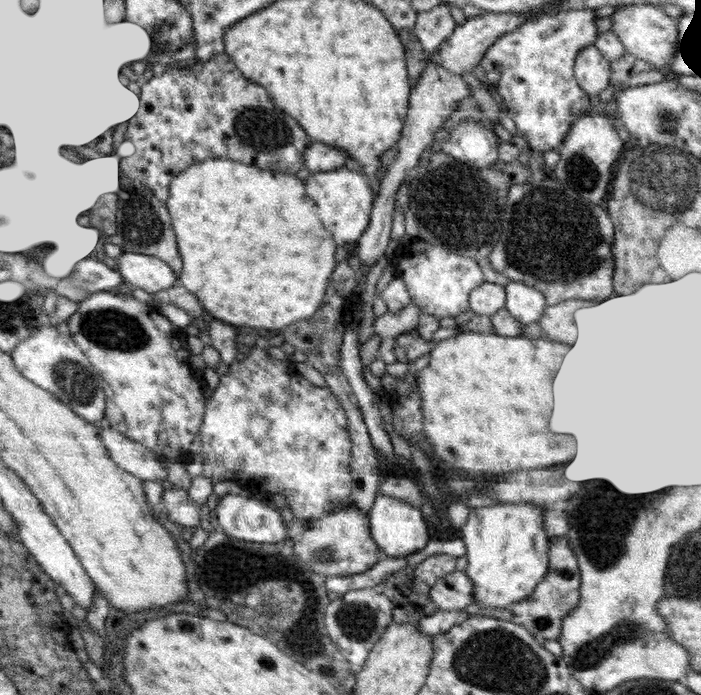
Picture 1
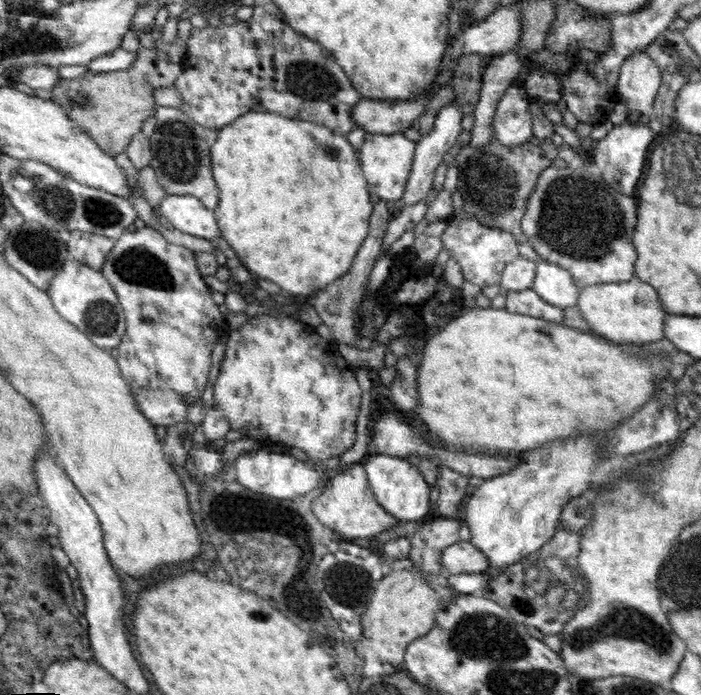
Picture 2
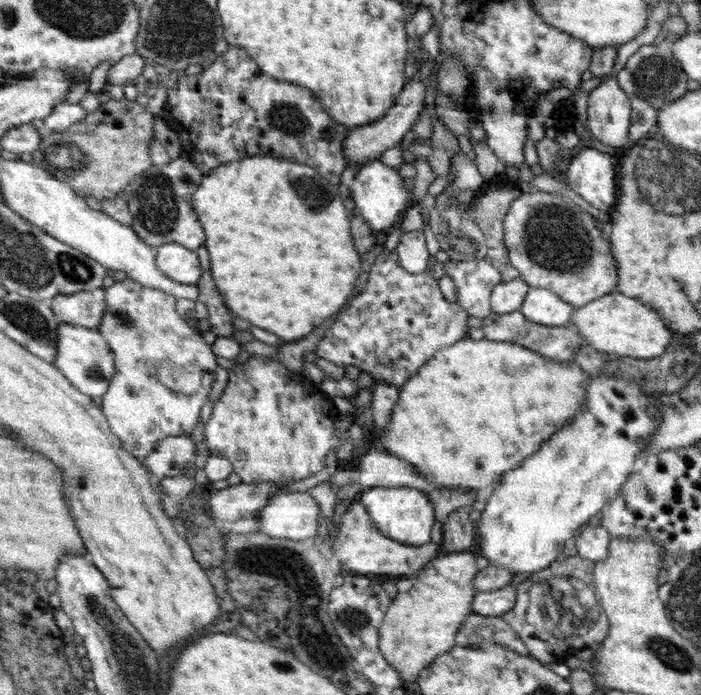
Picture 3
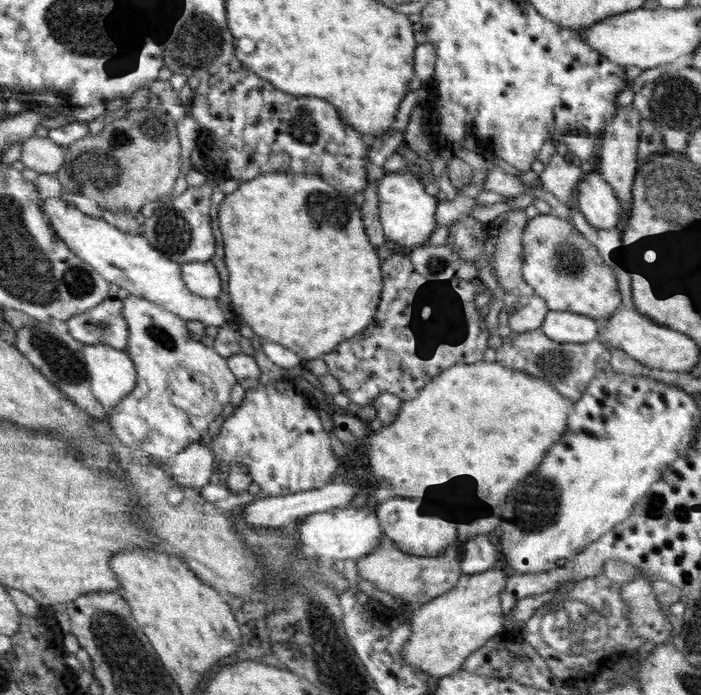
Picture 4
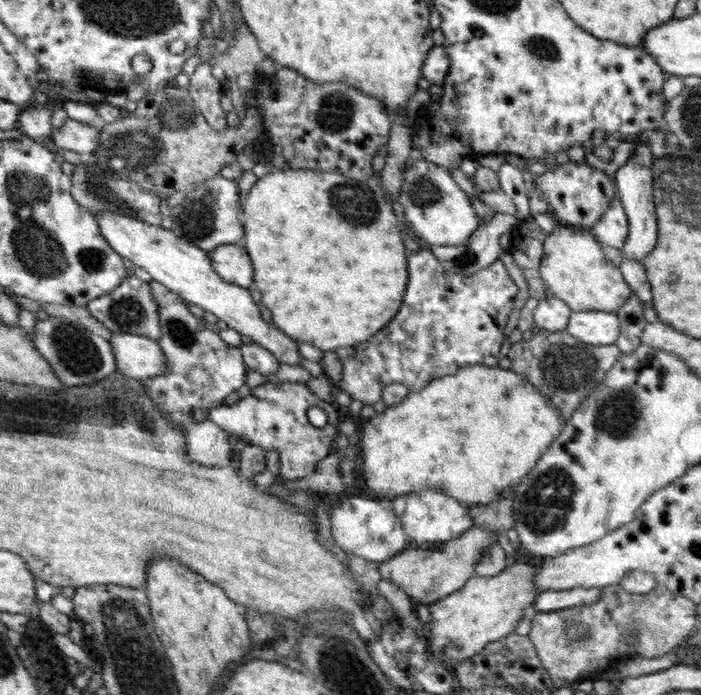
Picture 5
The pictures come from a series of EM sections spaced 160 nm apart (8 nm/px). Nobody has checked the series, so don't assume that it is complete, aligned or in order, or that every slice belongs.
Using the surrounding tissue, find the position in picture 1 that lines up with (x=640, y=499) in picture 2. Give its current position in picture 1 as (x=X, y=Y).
(x=639, y=508)

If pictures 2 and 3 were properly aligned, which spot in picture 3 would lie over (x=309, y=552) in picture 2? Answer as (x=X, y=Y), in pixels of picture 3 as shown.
(x=313, y=591)

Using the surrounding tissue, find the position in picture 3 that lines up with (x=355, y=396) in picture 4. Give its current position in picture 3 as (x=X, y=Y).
(x=343, y=379)

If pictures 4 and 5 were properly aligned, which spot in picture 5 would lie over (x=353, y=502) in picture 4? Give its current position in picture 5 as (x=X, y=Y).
(x=361, y=495)

